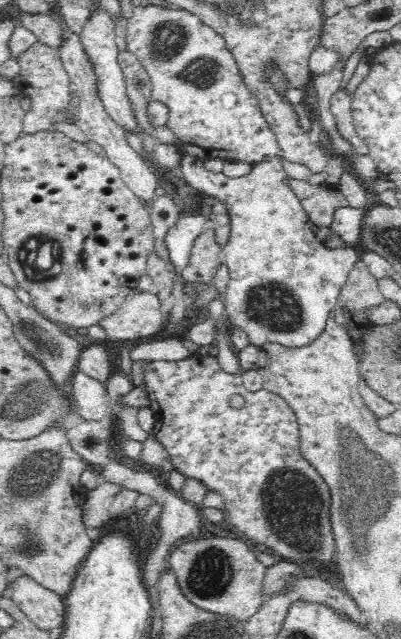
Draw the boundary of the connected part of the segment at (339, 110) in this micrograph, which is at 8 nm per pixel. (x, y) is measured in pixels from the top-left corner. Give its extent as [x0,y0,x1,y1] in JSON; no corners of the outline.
[330,89,368,155]

